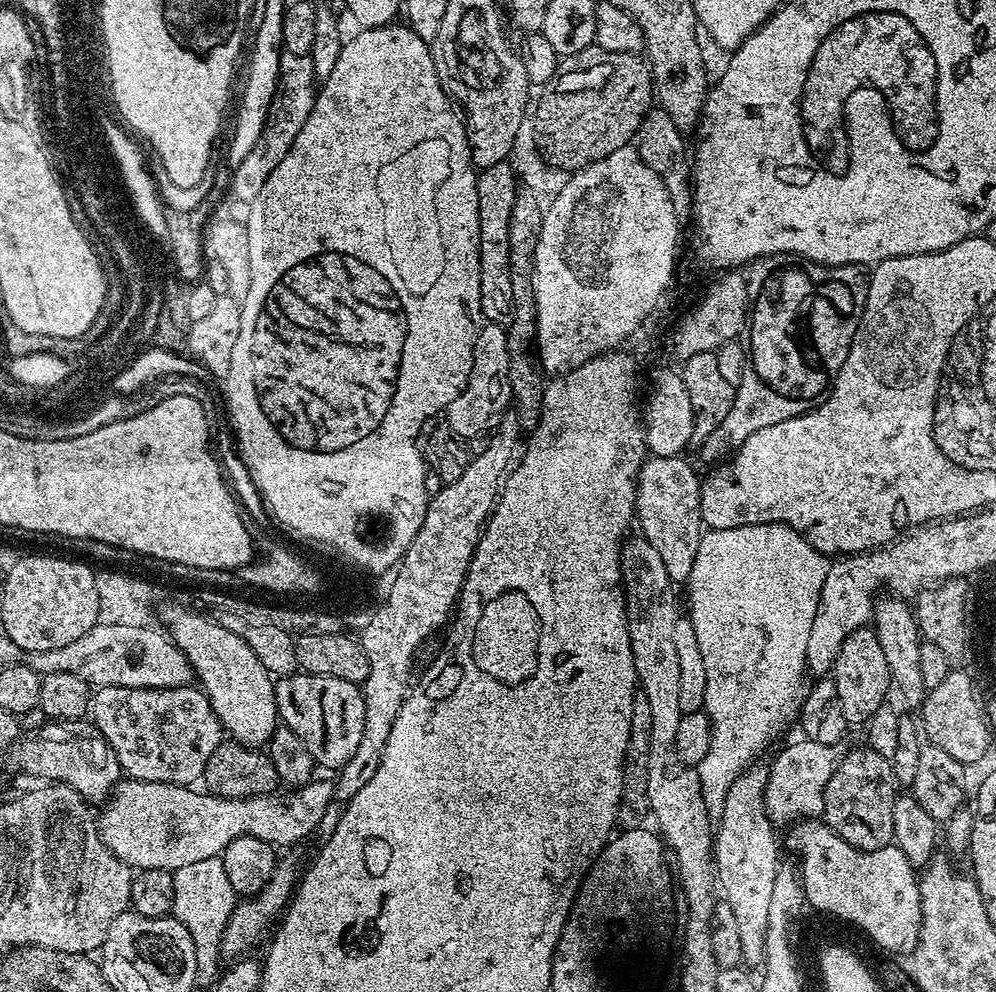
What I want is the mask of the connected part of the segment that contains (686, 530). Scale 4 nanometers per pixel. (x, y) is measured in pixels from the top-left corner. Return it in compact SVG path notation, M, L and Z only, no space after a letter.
M681 455L647 457L636 478L635 519L640 534L662 557L667 576L674 584L687 583L697 557L703 520L700 514L700 476Z

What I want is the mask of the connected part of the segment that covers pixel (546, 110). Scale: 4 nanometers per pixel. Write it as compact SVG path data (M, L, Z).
M583 48L578 54L563 57L554 78L539 89L534 118L536 145L550 167L579 172L606 154L629 147L653 104L652 73L637 53Z

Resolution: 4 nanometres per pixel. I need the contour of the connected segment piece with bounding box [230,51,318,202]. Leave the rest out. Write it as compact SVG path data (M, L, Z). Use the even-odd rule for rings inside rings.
M281 51L278 62L278 82L274 90L274 98L268 107L268 117L262 126L261 136L251 147L250 152L233 170L230 192L244 202L258 198L262 186L266 186L266 178L274 171L274 166L286 158L286 154L294 146L294 138L298 138L298 130L306 126L306 118L310 118L310 110L316 101L318 81L314 74L312 57L302 54L290 54Z

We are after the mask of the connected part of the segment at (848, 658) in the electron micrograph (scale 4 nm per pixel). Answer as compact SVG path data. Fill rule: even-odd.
M865 626L846 637L836 651L836 662L830 669L830 679L838 690L838 702L849 725L867 725L874 710L878 710L878 706L882 706L889 699L888 688L890 692L892 684L890 670L886 666L886 654L882 654L882 645L878 643L875 628Z

